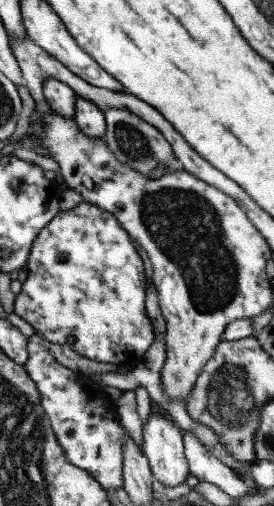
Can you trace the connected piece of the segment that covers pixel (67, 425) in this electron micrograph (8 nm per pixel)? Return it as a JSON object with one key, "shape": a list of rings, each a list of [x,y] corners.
{"shape":[[[36,341],[26,343],[28,353],[22,365],[39,392],[40,406],[53,430],[56,442],[70,464],[86,471],[104,490],[122,487],[123,440],[116,406],[89,374],[78,374],[58,362]]]}

